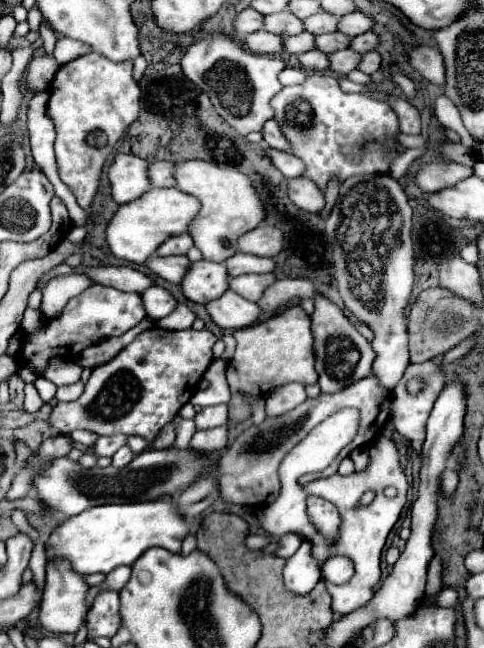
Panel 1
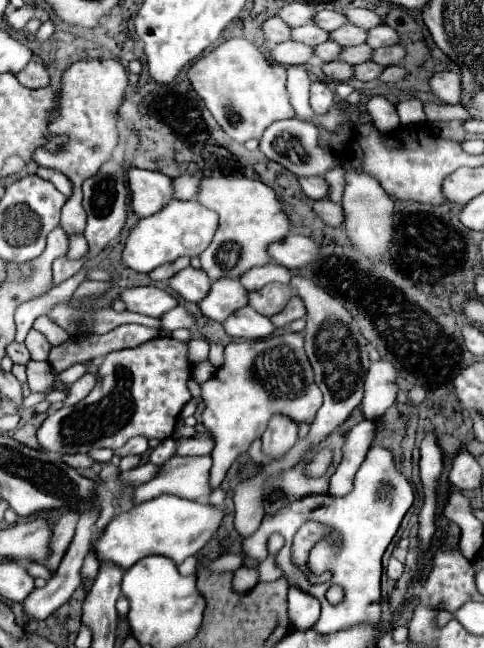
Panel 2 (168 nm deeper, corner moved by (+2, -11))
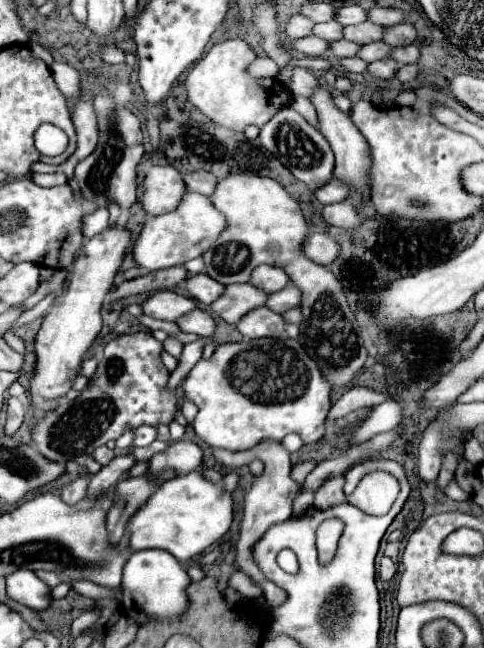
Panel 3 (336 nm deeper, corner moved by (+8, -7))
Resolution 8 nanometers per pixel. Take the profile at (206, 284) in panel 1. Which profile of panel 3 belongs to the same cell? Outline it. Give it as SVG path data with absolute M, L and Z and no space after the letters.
M248 282L246 284L232 284L232 286L226 286L222 300L218 300L216 304L210 304L210 308L214 314L224 318L228 324L236 324L248 312L264 306L266 298L268 298L268 292L254 288Z

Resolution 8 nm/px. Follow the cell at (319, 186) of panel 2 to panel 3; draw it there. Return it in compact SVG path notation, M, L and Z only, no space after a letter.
M332 178L332 182L328 182L324 188L318 188L314 192L314 196L322 202L322 204L336 204L336 202L344 202L350 198L350 186L344 184L342 180Z

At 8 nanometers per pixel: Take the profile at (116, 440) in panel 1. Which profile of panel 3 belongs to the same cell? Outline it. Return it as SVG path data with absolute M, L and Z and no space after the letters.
M140 426L136 428L136 436L134 436L134 446L148 446L156 440L158 430L154 426Z

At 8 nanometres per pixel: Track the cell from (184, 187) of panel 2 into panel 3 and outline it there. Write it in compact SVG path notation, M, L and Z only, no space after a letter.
M196 170L192 174L186 174L184 176L184 182L186 182L186 188L190 192L198 192L198 194L204 194L204 196L212 196L212 192L214 192L214 188L218 184L218 178L212 172Z

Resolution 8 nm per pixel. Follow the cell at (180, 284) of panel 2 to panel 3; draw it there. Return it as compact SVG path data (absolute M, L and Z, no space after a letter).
M194 274L184 282L190 296L206 306L210 306L214 300L218 300L224 294L224 284L212 280L208 274Z

